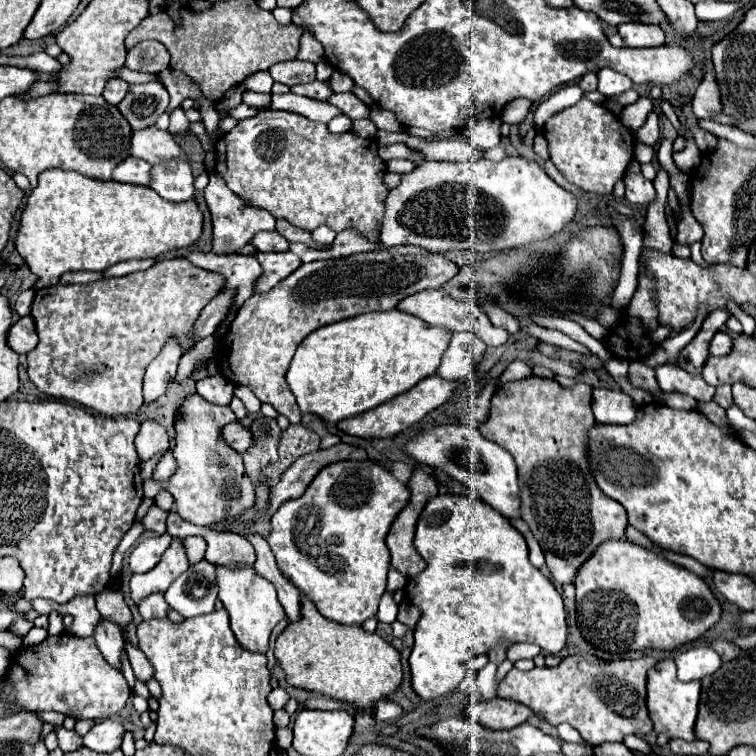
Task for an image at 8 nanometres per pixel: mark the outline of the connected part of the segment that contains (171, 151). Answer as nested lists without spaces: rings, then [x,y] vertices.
[[[155,126],[133,132],[131,138],[131,154],[149,162],[159,164],[161,160],[187,160],[187,154],[179,148],[179,144],[165,132]]]

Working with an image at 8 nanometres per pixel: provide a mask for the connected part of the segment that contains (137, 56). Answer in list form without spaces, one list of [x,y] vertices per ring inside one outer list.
[[[145,40],[127,52],[127,64],[125,66],[129,70],[159,74],[165,68],[169,68],[169,58],[165,58],[165,56],[169,56],[169,52],[161,42]]]

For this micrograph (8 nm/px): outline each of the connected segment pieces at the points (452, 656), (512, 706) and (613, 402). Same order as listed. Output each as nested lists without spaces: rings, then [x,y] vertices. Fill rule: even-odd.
[[[455,494],[431,498],[417,520],[415,548],[425,558],[427,568],[409,578],[405,592],[409,602],[423,612],[415,626],[415,646],[409,656],[411,686],[421,700],[435,700],[455,690],[469,670],[469,660],[477,654],[487,654],[501,640],[531,642],[549,654],[559,654],[565,648],[567,622],[561,594],[553,582],[529,562],[525,538],[509,520],[489,508],[489,504],[479,498]]]
[[[505,698],[473,702],[473,704],[469,704],[469,708],[465,712],[467,712],[467,716],[475,718],[477,722],[481,722],[483,726],[493,728],[493,730],[515,728],[533,716],[533,710],[529,706],[523,706],[519,702],[511,702]]]
[[[595,388],[593,390],[593,416],[597,424],[629,424],[635,420],[637,406],[621,390]]]

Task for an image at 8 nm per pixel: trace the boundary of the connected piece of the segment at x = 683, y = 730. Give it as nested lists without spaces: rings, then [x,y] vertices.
[[[671,658],[661,660],[649,670],[647,676],[647,708],[653,722],[653,730],[657,734],[665,732],[669,738],[681,740],[695,740],[695,718],[697,718],[697,704],[699,704],[701,682],[681,682],[675,674],[675,662]]]

